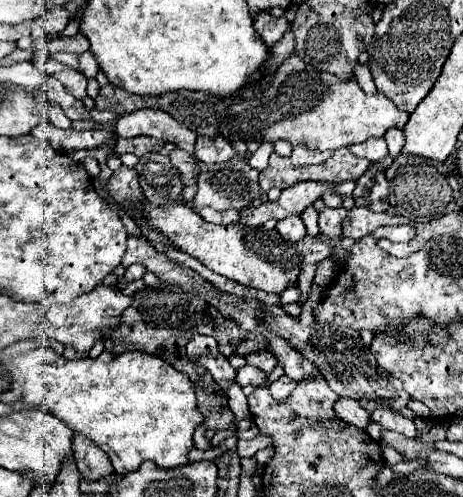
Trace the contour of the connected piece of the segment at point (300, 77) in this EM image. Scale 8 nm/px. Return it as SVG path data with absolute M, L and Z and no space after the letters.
M291 55L275 71L261 97L241 99L229 107L227 119L221 123L221 135L227 141L259 139L261 143L275 143L283 139L293 147L303 143L309 149L335 151L371 137L383 137L389 127L403 129L407 119L409 115L397 109L383 93L367 95L355 79L341 81L335 75L305 65L297 55Z

